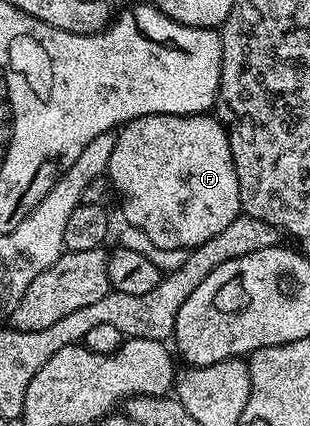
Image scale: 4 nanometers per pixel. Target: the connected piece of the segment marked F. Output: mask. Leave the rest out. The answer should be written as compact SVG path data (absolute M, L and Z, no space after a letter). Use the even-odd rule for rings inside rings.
M209 113L133 118L117 131L108 167L109 178L122 201L125 225L144 232L156 248L189 252L224 232L240 214L228 131Z

